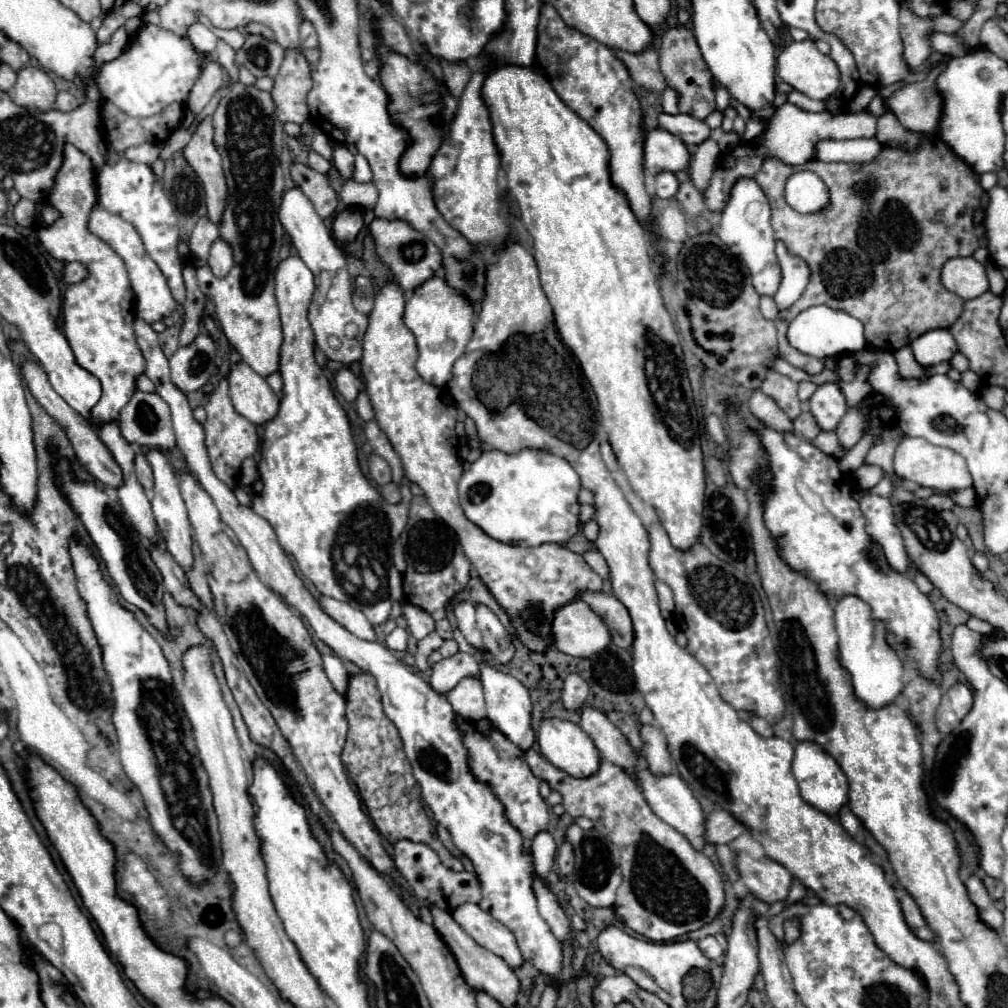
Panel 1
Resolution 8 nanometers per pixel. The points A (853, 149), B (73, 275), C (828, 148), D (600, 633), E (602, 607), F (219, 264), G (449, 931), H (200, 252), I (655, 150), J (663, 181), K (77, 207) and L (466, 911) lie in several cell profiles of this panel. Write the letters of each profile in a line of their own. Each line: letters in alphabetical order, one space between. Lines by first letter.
A C
B
D
E
F
G
H
I
J
K
L

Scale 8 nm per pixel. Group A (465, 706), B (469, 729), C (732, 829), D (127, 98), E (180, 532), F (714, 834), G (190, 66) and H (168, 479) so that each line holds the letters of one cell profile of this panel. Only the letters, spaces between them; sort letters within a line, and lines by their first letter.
A
B
C F
D G
E H

